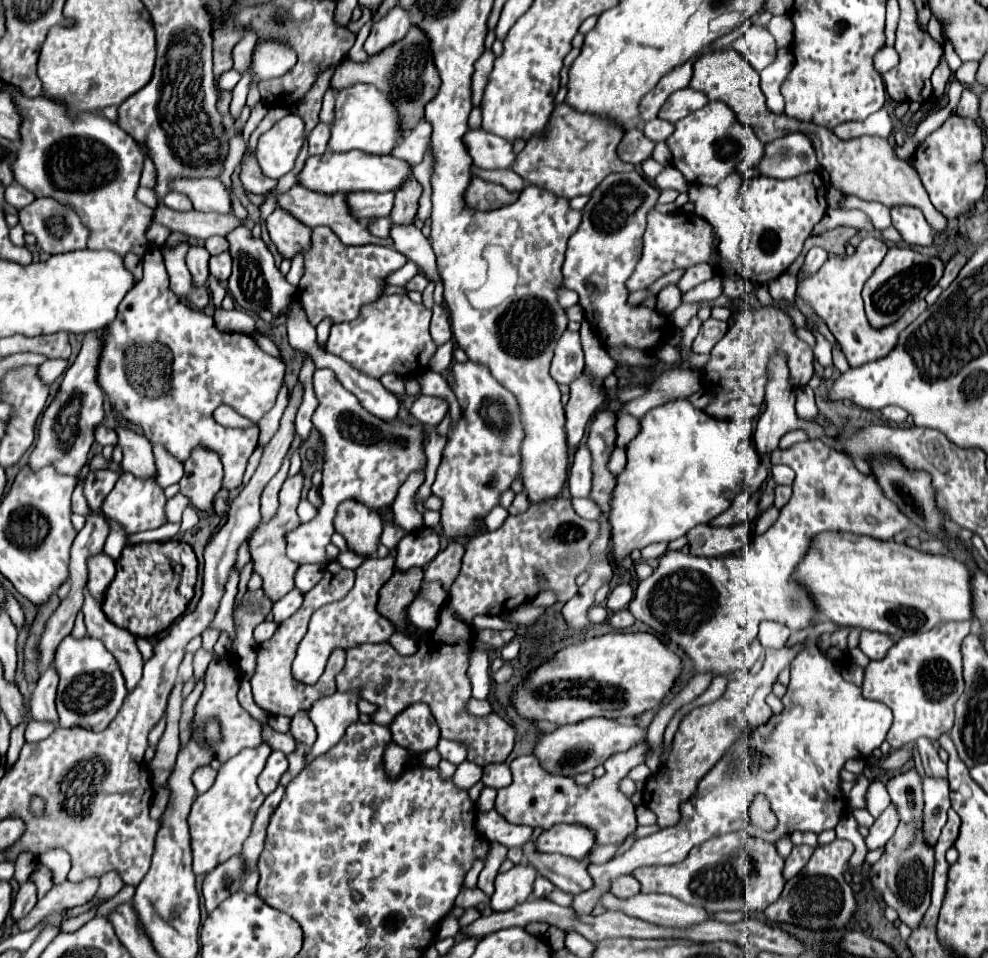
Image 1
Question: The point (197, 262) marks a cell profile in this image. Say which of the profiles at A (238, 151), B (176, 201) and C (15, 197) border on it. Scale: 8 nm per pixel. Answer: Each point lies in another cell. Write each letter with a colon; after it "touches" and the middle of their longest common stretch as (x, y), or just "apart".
A: apart
B: apart
C: apart

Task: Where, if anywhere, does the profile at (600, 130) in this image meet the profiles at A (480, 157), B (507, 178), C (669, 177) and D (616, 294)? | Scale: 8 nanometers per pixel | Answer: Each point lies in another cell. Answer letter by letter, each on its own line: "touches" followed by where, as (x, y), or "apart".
A: touches (514, 162)
B: touches (520, 176)
C: apart
D: touches (608, 175)

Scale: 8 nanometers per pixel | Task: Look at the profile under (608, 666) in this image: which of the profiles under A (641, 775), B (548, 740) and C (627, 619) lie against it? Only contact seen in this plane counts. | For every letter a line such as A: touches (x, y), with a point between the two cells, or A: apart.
A: apart
B: touches (567, 724)
C: touches (620, 630)

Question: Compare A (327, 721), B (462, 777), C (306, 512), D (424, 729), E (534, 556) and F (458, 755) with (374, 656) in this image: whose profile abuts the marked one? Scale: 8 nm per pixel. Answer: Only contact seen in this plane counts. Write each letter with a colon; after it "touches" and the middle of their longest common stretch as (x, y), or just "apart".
A: touches (351, 691)
B: touches (474, 763)
C: apart
D: touches (429, 709)
E: touches (458, 613)
F: touches (458, 742)

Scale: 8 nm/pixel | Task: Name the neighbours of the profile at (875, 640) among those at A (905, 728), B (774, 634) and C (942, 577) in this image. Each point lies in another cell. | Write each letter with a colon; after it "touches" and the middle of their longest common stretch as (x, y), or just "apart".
A: touches (886, 653)
B: apart
C: touches (880, 631)

